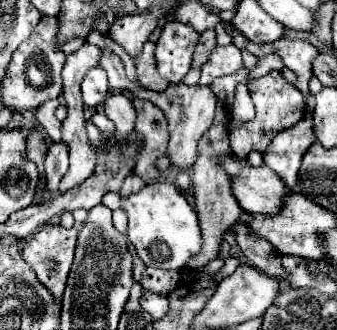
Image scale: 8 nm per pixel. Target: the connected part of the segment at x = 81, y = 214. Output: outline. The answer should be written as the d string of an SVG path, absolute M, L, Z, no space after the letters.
M84 209L75 211L73 216L75 219L74 226L71 230L59 226L59 224L47 224L41 226L37 234L33 234L31 240L25 240L25 248L23 248L23 258L25 262L31 264L31 268L37 272L39 282L43 282L53 296L61 298L63 290L65 290L65 282L67 282L67 274L73 262L73 252L75 252L77 244L77 234L82 227L83 222L87 218L88 212Z

